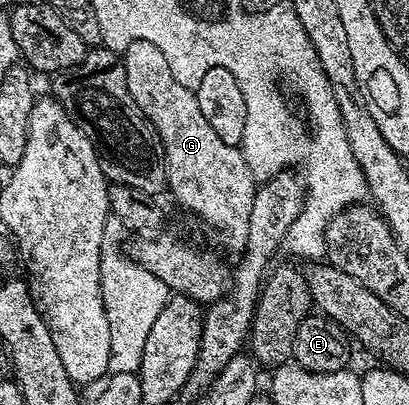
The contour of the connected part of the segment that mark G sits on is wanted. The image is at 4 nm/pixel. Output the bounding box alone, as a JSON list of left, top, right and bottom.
[120,40,256,254]

